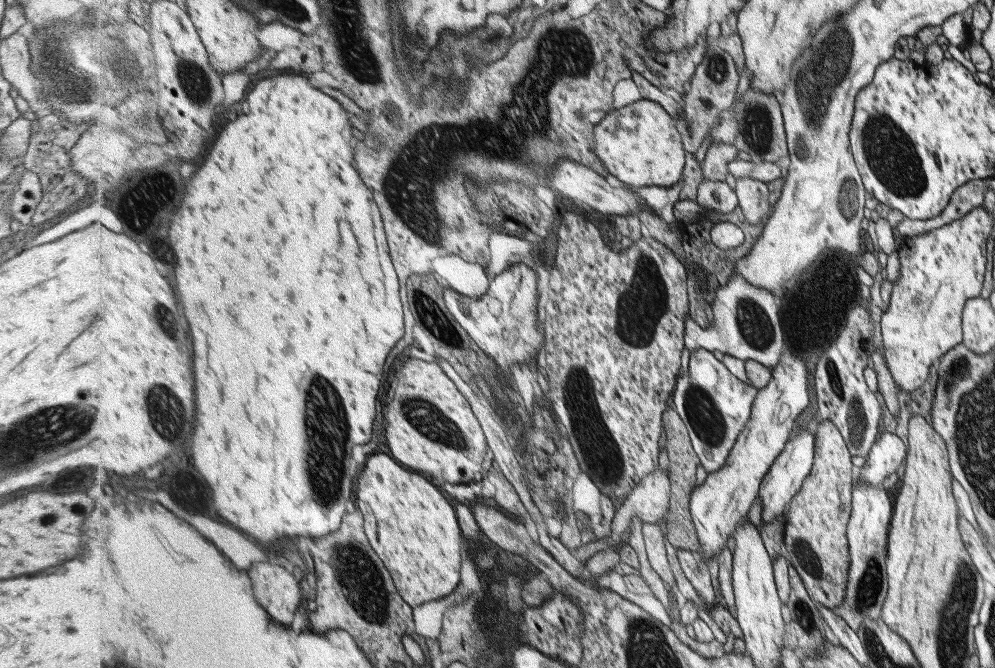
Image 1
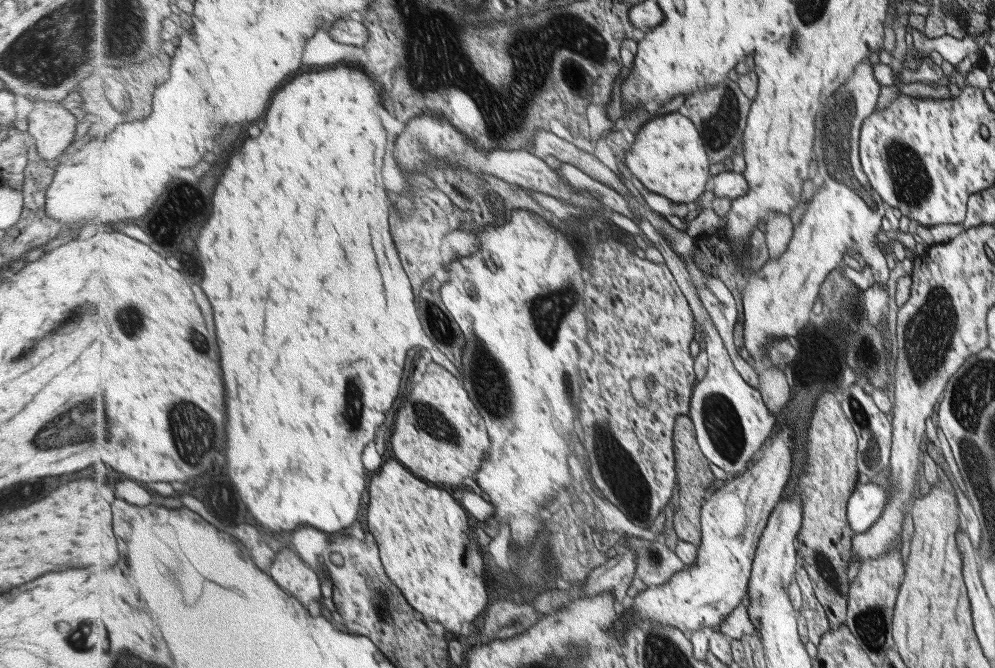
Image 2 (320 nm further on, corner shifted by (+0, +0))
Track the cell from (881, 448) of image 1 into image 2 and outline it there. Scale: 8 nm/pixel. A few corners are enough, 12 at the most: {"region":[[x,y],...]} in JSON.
{"region":[[859,483],[847,501],[850,529],[879,518],[885,484]]}

